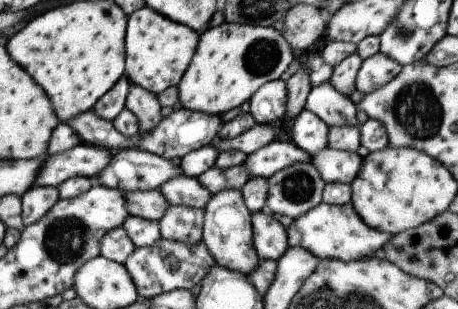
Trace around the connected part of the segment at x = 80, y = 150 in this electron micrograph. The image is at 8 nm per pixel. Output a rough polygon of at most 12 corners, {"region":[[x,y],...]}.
{"region":[[77,142],[49,155],[34,185],[94,180],[109,164],[106,148]]}

